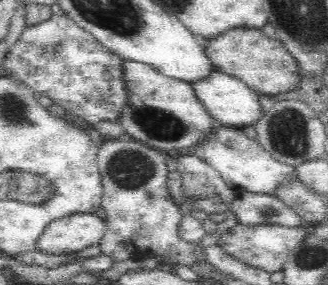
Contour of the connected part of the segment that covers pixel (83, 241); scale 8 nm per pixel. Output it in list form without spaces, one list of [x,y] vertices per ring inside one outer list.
[[[77,212],[50,222],[37,241],[45,253],[78,252],[100,244],[106,222],[93,212]]]

